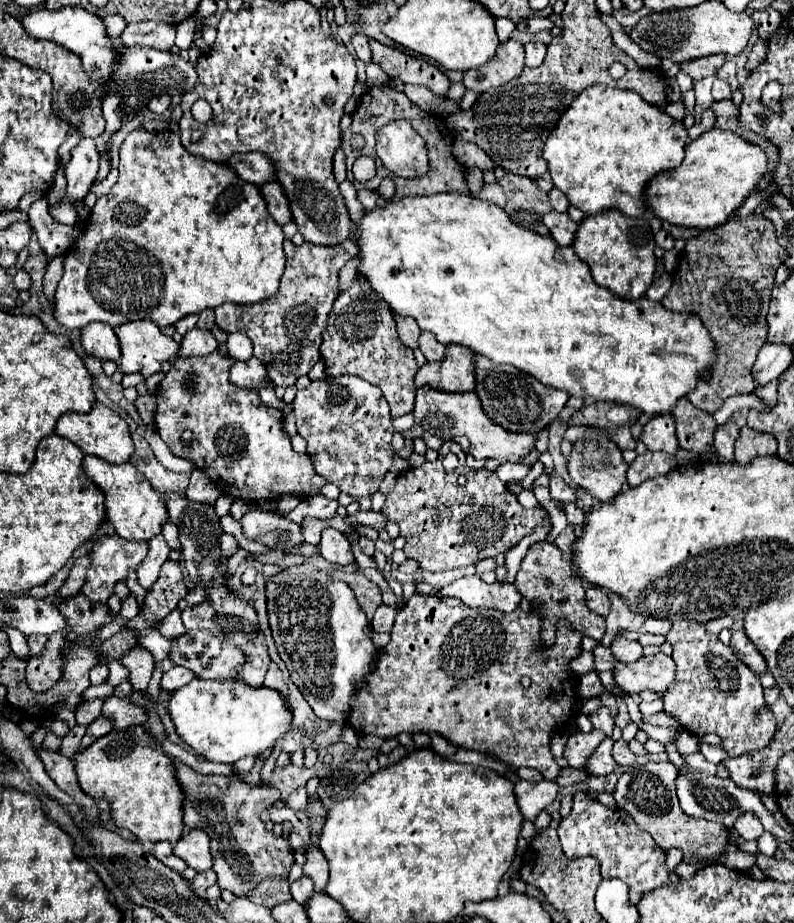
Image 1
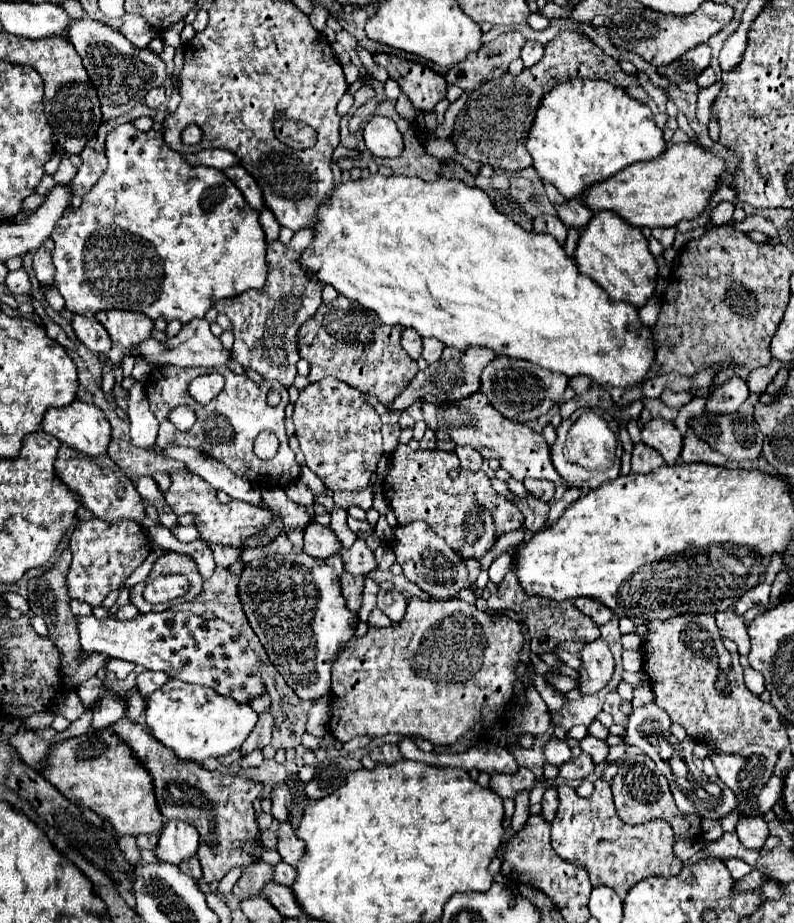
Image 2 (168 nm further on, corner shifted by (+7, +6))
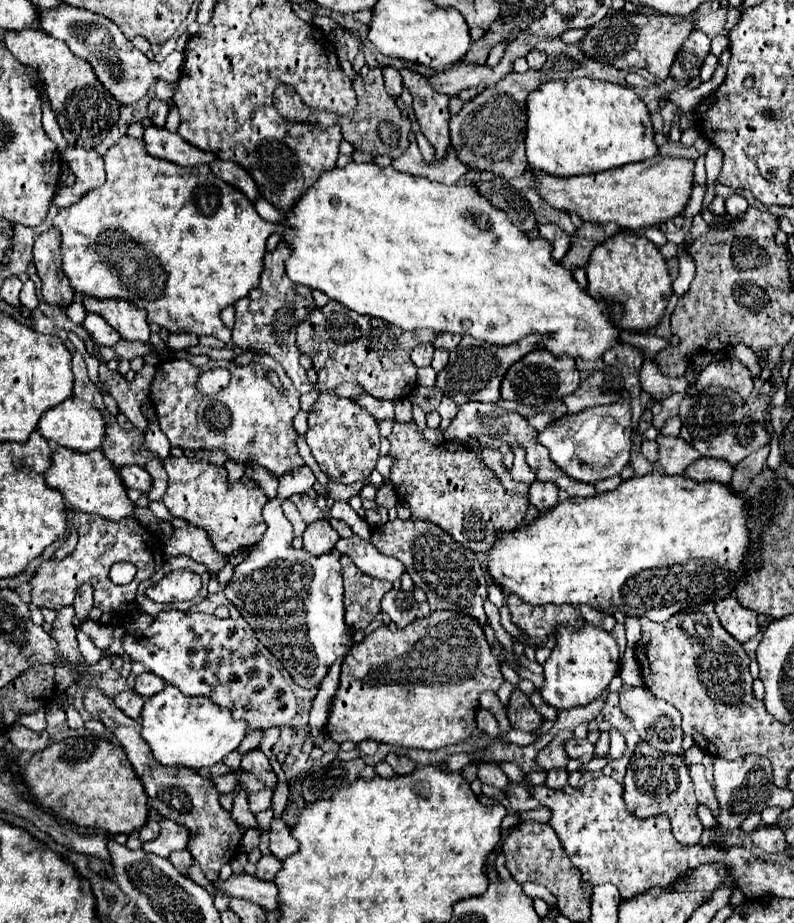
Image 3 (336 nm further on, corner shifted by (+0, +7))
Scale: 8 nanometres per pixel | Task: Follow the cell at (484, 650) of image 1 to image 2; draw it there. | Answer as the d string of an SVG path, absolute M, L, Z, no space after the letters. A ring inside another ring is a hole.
M410 597L408 611L404 619L398 625L390 627L370 627L364 637L354 637L348 641L344 651L338 655L338 659L332 665L332 717L330 717L330 733L340 739L342 743L360 737L382 737L386 733L406 735L406 737L422 737L432 741L434 745L452 745L456 739L468 731L478 731L486 723L496 723L498 719L498 731L504 727L504 711L506 705L514 697L514 683L516 683L516 667L520 663L520 651L524 647L524 633L522 625L506 615L488 615L484 611L478 611L474 605L460 601L460 599L448 599L448 601L422 601L420 597Z

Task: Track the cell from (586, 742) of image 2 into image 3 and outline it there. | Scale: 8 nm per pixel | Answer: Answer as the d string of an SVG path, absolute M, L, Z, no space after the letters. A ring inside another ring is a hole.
M571 738L565 742L565 752L571 760L579 760L581 764L587 764L589 760L593 760L593 750L595 746L589 740L579 740L579 738Z

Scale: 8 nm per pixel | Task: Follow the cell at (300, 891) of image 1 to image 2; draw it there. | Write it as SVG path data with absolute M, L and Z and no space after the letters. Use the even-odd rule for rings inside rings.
M282 861L282 863L274 865L274 869L276 869L276 875L274 875L274 881L276 881L276 883L286 885L286 887L290 887L290 885L294 883L294 879L296 879L296 869L294 869L294 867L290 867L290 865L286 865L286 863Z

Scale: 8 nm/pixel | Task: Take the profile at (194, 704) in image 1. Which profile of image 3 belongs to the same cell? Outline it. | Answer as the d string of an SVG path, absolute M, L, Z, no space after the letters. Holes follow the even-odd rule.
M165 686L159 694L151 696L145 700L143 710L141 710L141 736L143 740L149 744L153 756L165 764L165 766L187 766L193 770L201 770L201 768L211 768L217 762L221 762L229 752L233 752L239 742L243 740L243 736L247 734L245 728L245 720L233 720L229 716L229 712L217 708L211 700L205 698L191 698L185 696L179 688L173 686Z

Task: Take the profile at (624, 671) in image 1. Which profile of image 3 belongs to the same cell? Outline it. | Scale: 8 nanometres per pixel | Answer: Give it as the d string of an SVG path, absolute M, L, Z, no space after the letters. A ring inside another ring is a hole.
M585 620L579 628L557 624L555 642L557 644L551 650L551 656L543 664L545 684L541 688L541 696L557 710L557 714L561 714L563 710L571 710L575 706L587 706L601 696L601 692L609 686L619 670L620 651L609 632Z

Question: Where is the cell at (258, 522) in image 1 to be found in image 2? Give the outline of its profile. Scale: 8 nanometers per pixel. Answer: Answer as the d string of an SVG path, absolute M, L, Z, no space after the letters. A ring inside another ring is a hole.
M184 469L182 473L170 473L170 477L172 477L172 485L164 493L168 505L172 507L172 511L176 515L194 513L200 537L208 543L240 547L240 541L244 537L250 537L250 533L254 533L256 529L266 529L274 519L274 515L268 507L250 505L250 503L238 501L238 499L232 499L230 503L220 503L218 497L216 497L216 491L202 477L194 475L188 469Z

